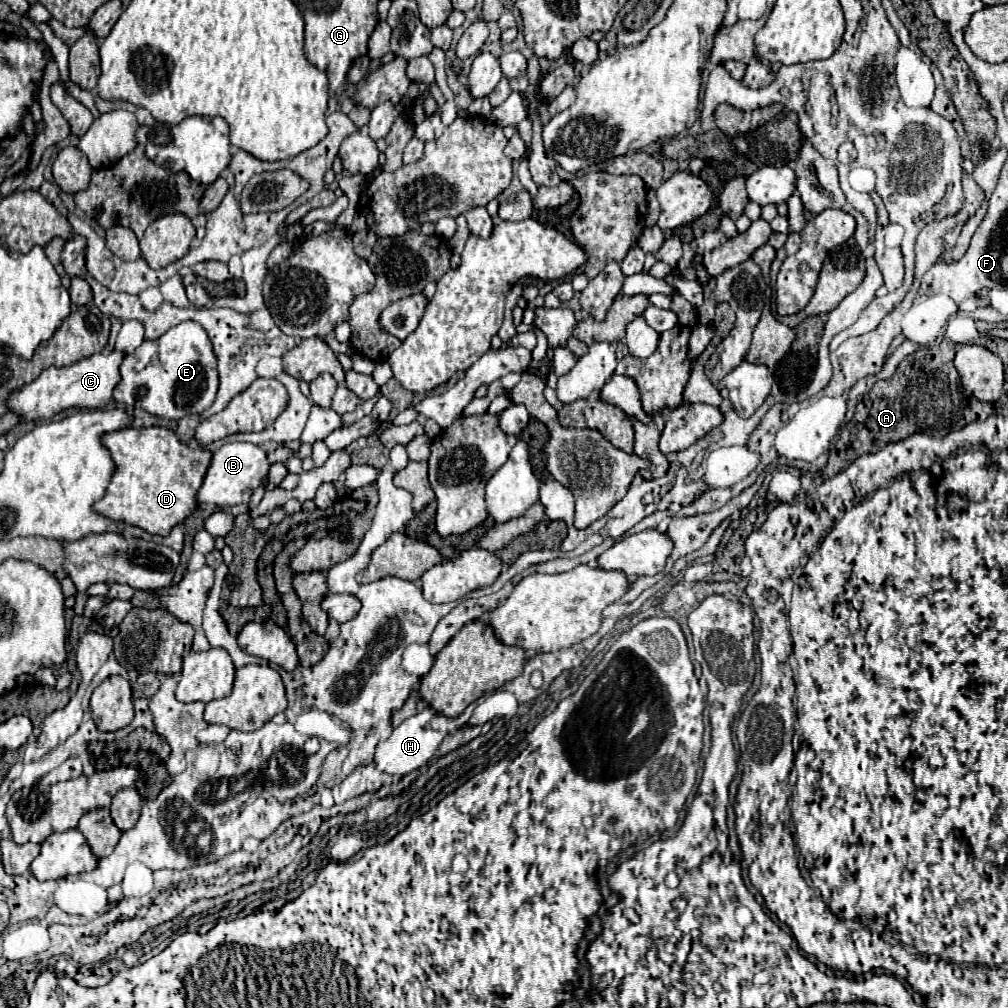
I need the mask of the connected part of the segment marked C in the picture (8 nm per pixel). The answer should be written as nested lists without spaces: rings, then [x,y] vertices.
[[[110,351],[110,353],[96,353],[70,367],[48,367],[42,371],[42,375],[38,379],[12,391],[6,399],[6,405],[12,413],[20,415],[20,419],[24,423],[50,419],[54,413],[64,411],[68,407],[104,409],[112,403],[112,389],[120,381],[118,367],[122,363],[122,357],[124,355],[120,351]]]

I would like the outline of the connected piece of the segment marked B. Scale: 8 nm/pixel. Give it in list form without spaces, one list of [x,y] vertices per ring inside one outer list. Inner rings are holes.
[[[226,443],[222,445],[210,461],[210,467],[204,475],[202,487],[196,493],[198,503],[212,503],[222,509],[230,509],[240,503],[248,503],[254,489],[262,485],[268,473],[268,461],[266,461],[266,451],[258,445],[252,443]]]

